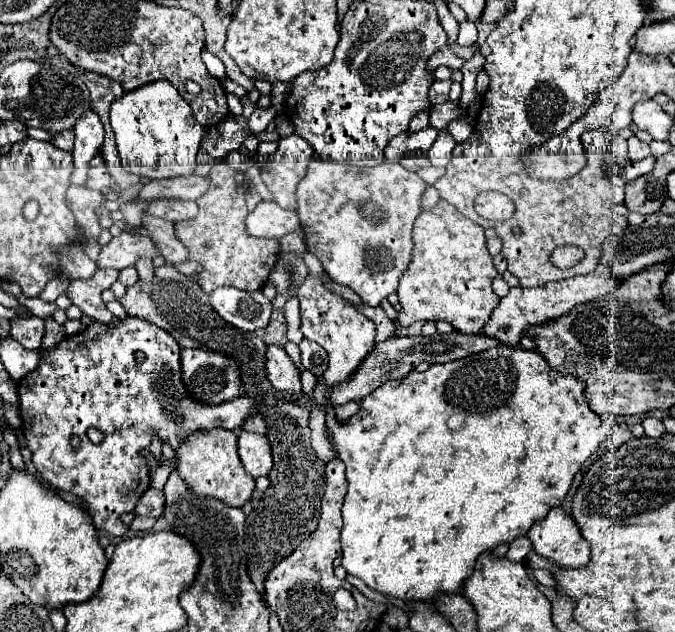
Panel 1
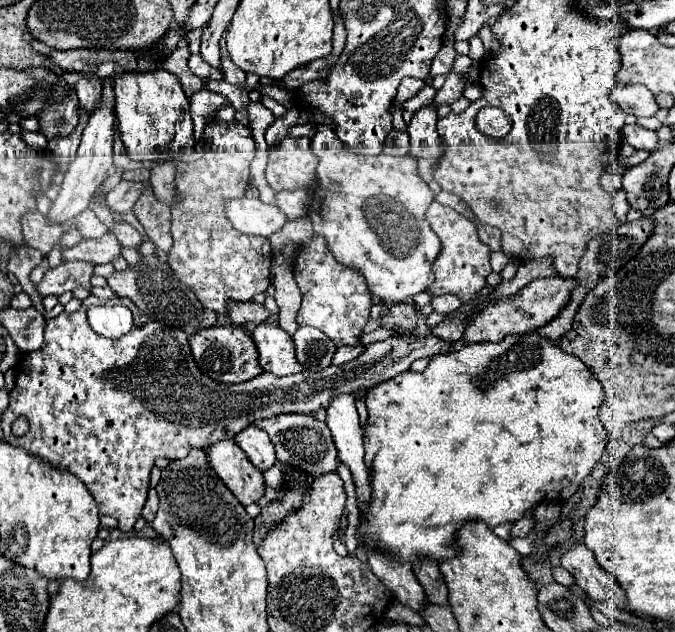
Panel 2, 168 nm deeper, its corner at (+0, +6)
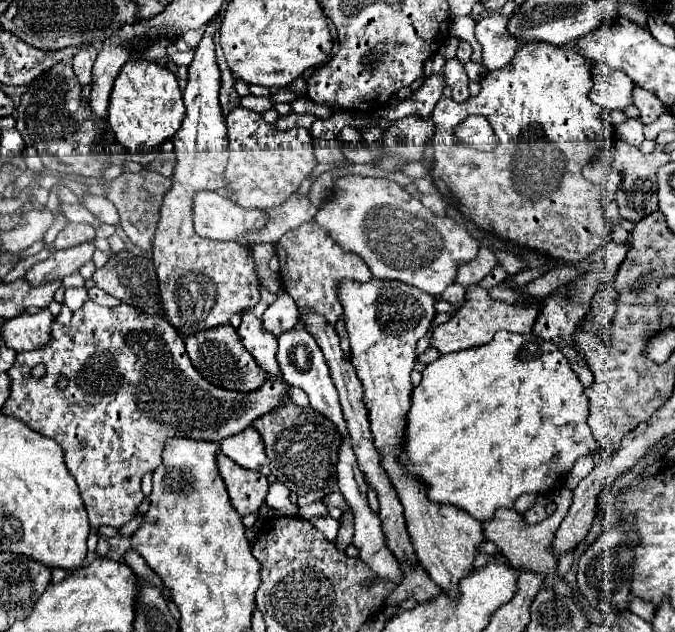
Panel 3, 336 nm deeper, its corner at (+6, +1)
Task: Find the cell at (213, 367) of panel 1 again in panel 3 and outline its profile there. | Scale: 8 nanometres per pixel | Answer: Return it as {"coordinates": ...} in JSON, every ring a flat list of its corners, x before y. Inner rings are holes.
{"coordinates":[[220,325,214,329,198,331,190,337,184,339,186,351,192,359,192,365,196,371,210,383,222,387,222,389,232,389,232,391,254,391,266,381,266,373,256,365,254,357,244,349,242,339,238,339,238,333,232,325]]}

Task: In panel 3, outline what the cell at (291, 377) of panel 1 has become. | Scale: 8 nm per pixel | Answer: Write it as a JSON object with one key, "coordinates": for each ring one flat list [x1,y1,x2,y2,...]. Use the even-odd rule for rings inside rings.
{"coordinates":[[244,311,242,323,238,327,238,335,242,337,244,347,254,355,256,363,268,373,268,377,278,377,278,361,276,361,276,349,278,349,278,339,276,335,268,333,262,327,262,321,254,317,250,311]]}

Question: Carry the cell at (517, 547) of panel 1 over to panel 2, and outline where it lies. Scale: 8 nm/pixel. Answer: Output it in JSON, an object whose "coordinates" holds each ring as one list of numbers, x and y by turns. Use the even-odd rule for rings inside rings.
{"coordinates":[[524,516,524,518,520,518,516,524,514,524,514,528,512,528,512,536,528,536,532,530,534,530,534,524,536,524,536,520,534,520,534,516]]}

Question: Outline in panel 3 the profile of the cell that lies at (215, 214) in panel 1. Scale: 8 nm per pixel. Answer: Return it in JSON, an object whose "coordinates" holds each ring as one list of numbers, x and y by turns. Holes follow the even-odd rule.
{"coordinates":[[218,13,214,19,210,19,204,27,202,41,194,49,194,59,188,67,188,85,184,89,184,123,178,129,178,133,172,137,174,143,174,153,176,153,176,167,172,175,172,185,164,195,162,209,160,209,160,221,158,229,154,235,154,265,160,281,160,297,162,297,162,307,166,311,166,319,186,337,198,331,212,329,216,325,226,325,234,313,244,313,246,309,254,307,260,301,260,279,256,273,256,263,252,257,250,249,242,249,238,243,226,243,226,241,210,241,204,237,198,237,194,233,192,225,192,205,194,205,194,193,198,189,206,191,218,191,220,187,226,185,224,171,226,171,226,159,228,159,228,133,226,133,226,123,220,107,220,69,216,63,214,55,214,35,222,23,222,13]]}

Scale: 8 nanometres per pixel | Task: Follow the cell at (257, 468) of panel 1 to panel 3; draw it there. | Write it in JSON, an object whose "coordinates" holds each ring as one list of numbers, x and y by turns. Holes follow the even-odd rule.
{"coordinates":[[246,427,244,431,220,441,220,449,226,457,230,457,240,467,258,471,266,477,270,475,268,457,264,455,264,441,260,433,256,433,252,427]]}

